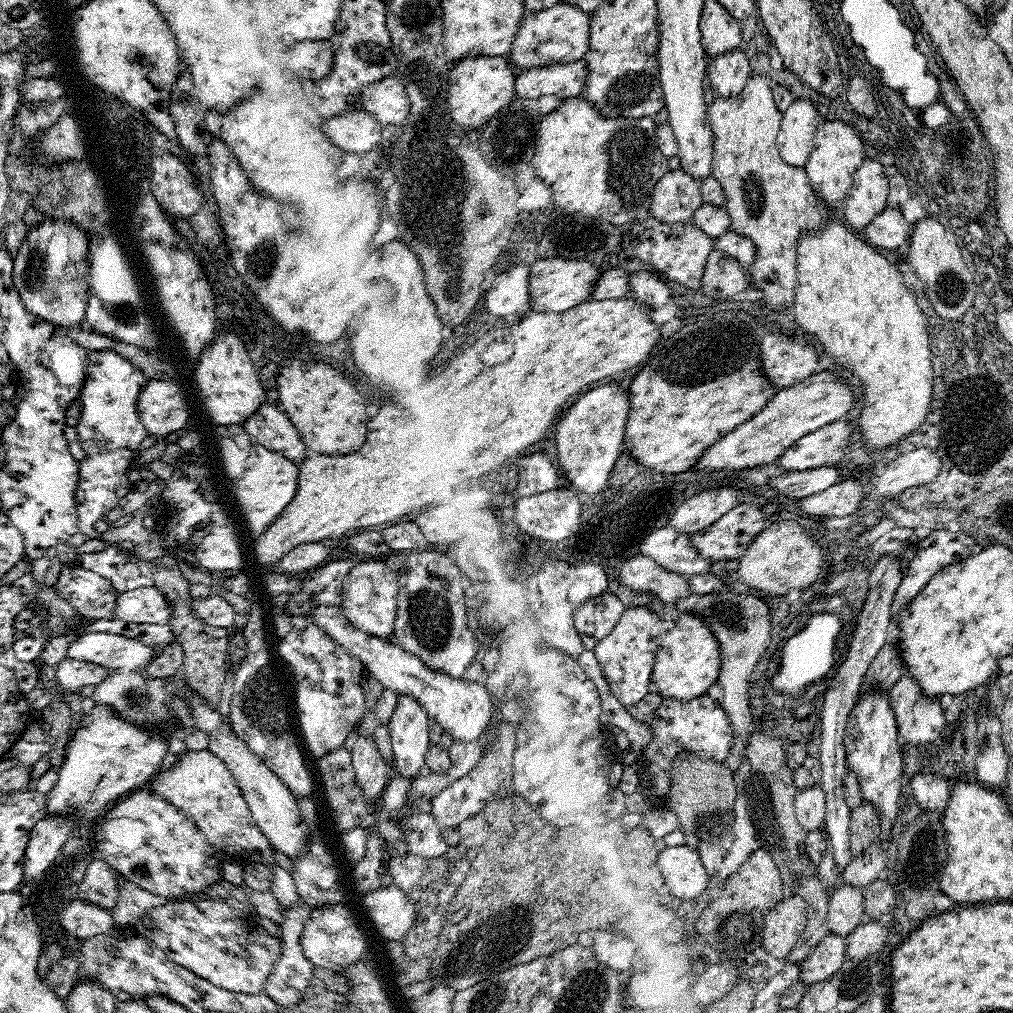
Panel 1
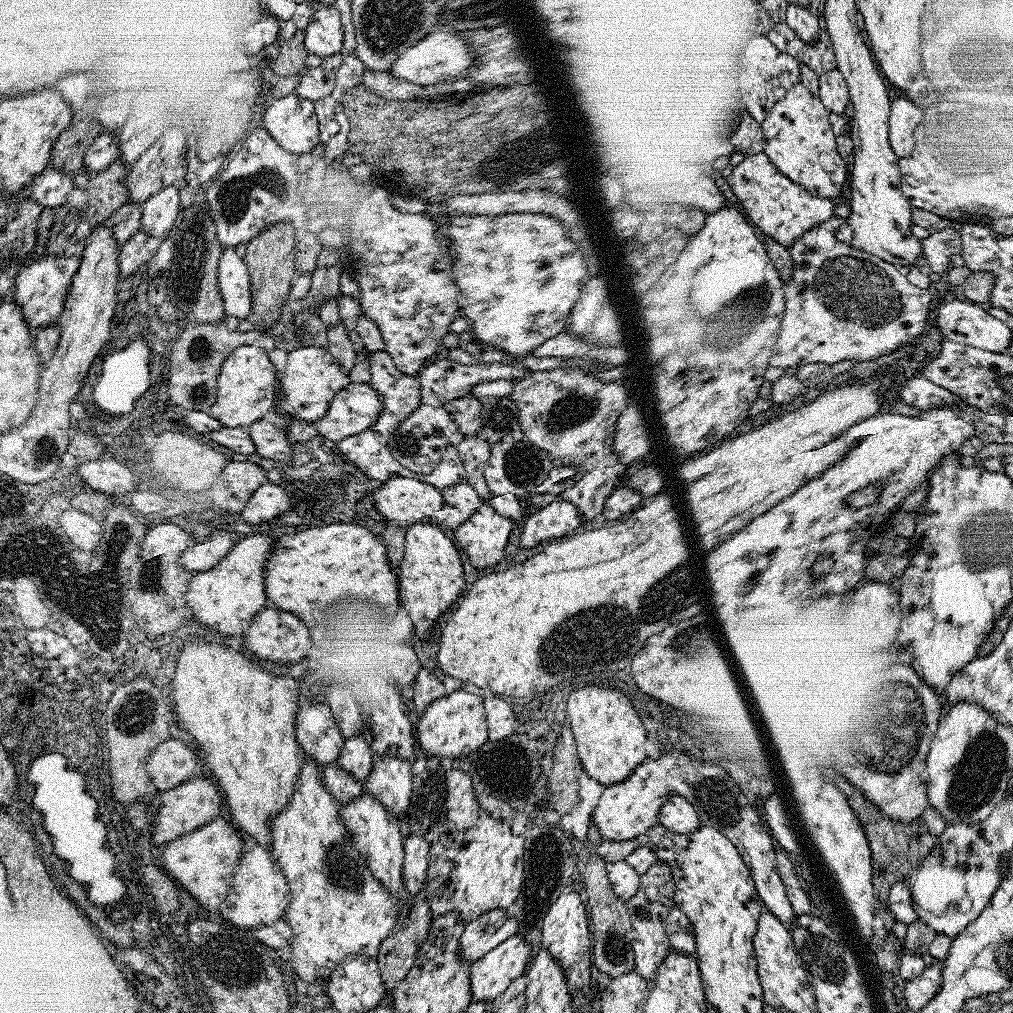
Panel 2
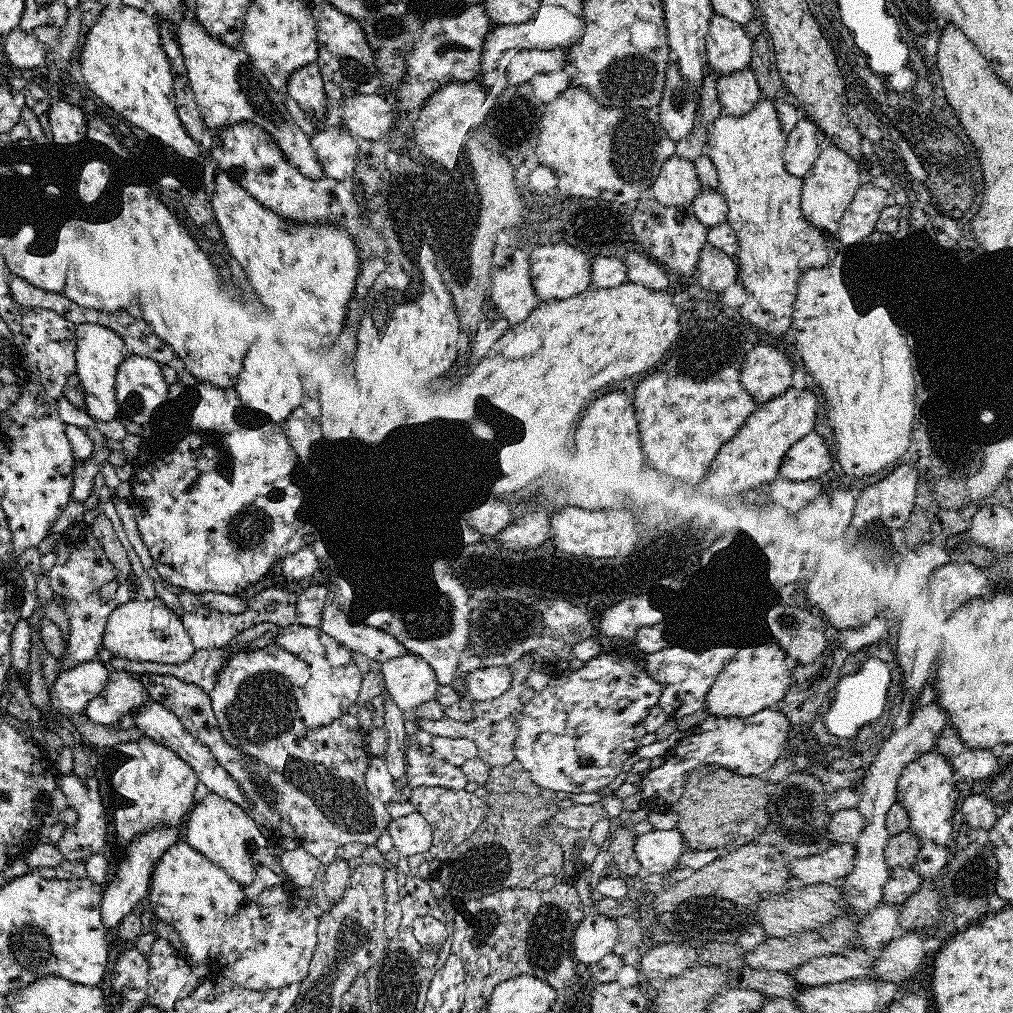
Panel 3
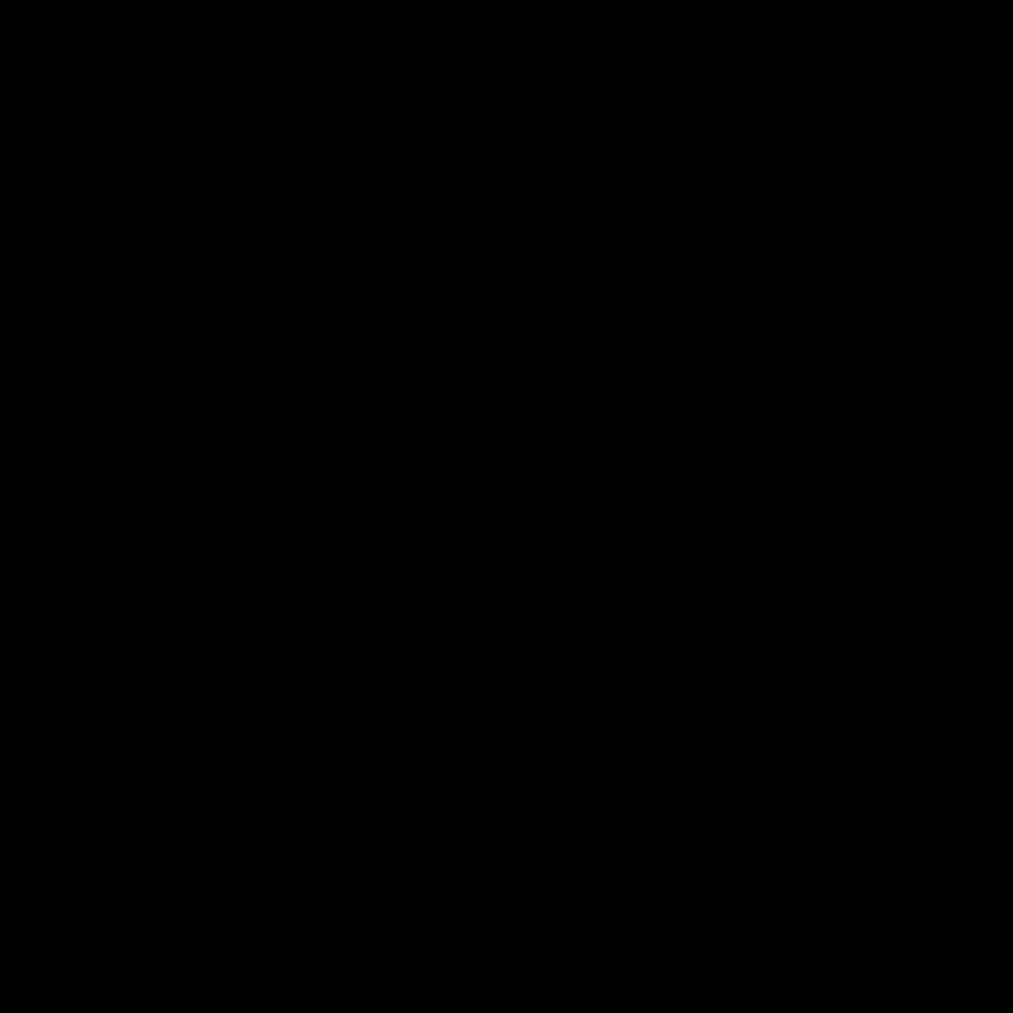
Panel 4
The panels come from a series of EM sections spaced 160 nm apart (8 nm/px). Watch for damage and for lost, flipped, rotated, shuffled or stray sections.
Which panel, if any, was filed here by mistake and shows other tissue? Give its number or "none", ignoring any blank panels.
none

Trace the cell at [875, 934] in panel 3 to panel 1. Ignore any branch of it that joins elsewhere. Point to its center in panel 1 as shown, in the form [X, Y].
[847, 908]

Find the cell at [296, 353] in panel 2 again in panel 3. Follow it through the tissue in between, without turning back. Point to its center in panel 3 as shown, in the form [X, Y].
[690, 666]

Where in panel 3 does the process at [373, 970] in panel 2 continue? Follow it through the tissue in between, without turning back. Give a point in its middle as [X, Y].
[738, 94]

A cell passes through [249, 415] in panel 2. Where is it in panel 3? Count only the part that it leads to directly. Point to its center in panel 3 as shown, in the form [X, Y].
[751, 683]

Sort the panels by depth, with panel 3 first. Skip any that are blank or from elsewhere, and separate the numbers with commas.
3, 1, 2

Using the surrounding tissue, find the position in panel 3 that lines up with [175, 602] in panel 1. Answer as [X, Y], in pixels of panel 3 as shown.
[144, 629]

